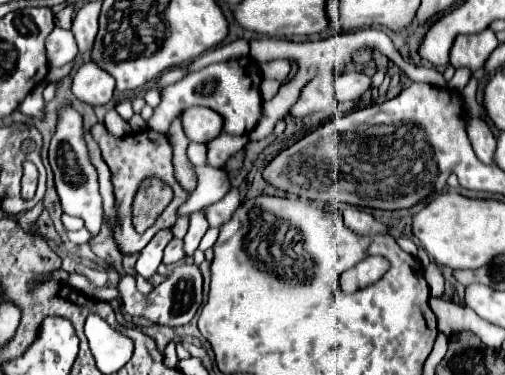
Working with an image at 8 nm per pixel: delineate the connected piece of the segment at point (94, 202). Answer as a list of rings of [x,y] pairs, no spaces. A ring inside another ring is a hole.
[[[66,106],[60,110],[60,120],[58,120],[58,130],[50,142],[50,166],[54,172],[54,182],[56,182],[56,192],[60,198],[60,206],[66,214],[78,216],[84,220],[84,228],[92,234],[92,238],[100,232],[104,218],[102,218],[102,198],[98,192],[98,176],[96,168],[90,164],[86,144],[82,140],[82,118],[80,114],[72,108]]]

